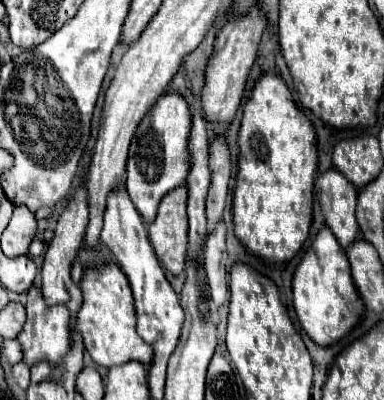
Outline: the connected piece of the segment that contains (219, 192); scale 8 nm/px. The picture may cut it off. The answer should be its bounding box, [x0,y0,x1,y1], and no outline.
[202,137,230,253]

